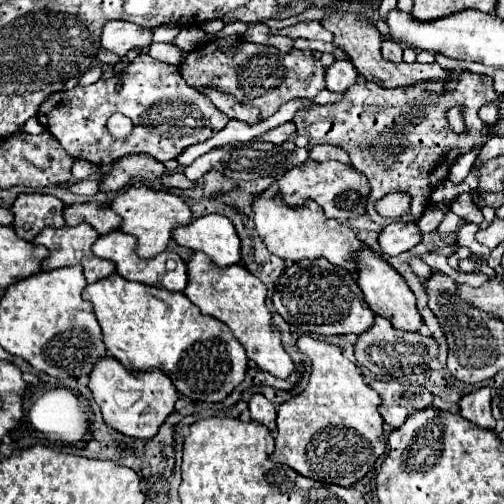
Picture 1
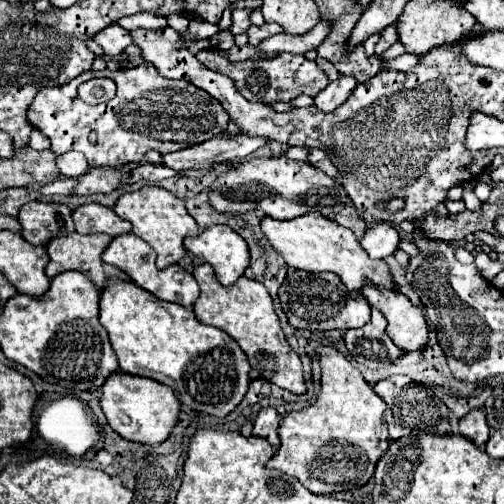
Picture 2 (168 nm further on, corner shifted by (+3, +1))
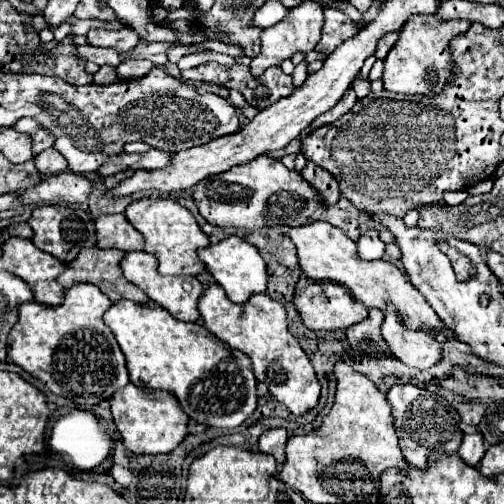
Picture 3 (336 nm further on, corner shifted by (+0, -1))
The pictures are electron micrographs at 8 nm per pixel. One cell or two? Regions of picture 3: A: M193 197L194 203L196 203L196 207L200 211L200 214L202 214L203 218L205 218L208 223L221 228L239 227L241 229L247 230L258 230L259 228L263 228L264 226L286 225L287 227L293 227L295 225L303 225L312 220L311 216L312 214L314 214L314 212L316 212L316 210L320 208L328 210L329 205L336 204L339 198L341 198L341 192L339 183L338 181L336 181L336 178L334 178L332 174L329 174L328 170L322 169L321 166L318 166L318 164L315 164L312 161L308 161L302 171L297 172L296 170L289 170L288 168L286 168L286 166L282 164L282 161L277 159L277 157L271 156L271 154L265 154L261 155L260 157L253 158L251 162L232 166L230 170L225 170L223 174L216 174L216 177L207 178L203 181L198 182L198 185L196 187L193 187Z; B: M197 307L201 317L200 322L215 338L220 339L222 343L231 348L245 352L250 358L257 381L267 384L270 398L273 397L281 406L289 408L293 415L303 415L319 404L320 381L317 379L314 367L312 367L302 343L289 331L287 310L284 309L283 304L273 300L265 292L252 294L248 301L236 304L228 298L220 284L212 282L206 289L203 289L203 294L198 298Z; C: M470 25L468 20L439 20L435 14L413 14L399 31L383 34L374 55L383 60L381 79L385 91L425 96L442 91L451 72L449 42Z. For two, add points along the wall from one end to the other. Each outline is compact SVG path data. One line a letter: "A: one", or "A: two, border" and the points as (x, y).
A: two, border (299, 172), (319, 192), (328, 205)
B: one
C: two, border (399, 31), (397, 40), (383, 59)

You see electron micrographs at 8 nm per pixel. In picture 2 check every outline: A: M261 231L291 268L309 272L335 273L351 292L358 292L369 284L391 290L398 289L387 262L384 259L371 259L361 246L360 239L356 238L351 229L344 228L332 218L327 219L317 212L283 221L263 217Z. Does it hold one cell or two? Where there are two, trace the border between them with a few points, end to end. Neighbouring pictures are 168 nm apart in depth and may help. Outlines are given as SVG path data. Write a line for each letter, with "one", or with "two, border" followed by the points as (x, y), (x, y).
A: one

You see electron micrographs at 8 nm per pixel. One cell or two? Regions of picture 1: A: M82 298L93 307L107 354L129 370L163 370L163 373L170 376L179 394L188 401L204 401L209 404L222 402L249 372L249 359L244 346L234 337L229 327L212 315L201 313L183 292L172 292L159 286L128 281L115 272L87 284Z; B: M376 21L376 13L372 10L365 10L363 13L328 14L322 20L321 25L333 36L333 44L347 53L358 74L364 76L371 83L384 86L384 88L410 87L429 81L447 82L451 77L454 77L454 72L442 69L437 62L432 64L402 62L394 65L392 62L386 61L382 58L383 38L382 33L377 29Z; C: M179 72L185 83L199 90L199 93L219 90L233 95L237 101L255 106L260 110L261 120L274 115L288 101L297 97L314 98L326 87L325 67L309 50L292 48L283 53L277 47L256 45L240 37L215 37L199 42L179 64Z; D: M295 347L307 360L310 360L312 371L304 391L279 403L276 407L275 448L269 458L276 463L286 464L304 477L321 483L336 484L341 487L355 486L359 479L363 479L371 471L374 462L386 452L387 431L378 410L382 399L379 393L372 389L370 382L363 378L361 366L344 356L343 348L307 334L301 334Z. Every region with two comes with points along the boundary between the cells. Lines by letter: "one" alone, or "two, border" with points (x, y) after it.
A: one
B: one
C: one
D: one

